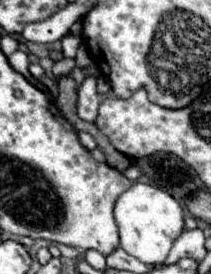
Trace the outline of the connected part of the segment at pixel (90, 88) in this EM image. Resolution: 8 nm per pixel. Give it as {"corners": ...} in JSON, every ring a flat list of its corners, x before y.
{"corners":[[88,75,82,85,78,87,78,101,76,101,76,109,78,109,78,117,84,121,94,121,98,115,98,105,100,105,100,95,96,91,96,75]]}

